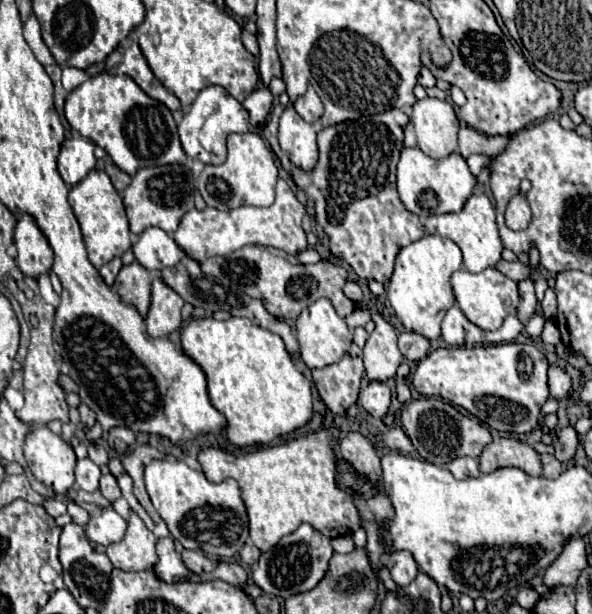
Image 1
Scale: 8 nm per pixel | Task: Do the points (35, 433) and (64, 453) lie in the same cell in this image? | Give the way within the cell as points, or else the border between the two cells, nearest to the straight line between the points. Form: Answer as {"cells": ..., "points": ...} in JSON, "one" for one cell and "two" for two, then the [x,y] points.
{"cells":"one","points":[[60,450]]}

